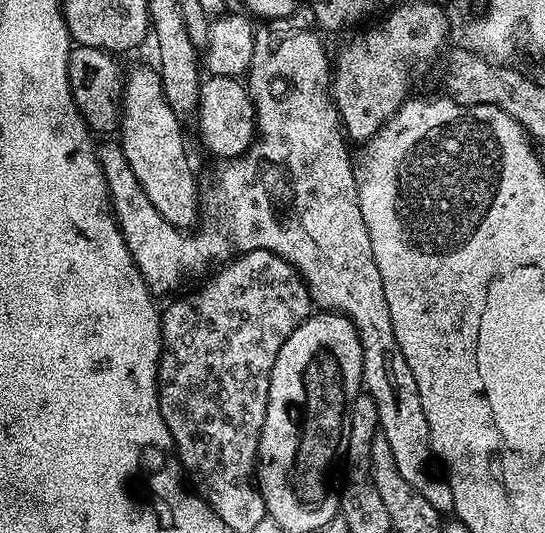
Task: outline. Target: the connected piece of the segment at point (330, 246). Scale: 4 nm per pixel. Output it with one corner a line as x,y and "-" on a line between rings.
259,28
256,29
255,39
253,40
253,60
251,61
251,67
247,69
245,75
245,85
247,91
251,93
251,99
255,104
257,137
240,158
232,158
220,165
223,167
216,172
215,182
202,187
201,217
194,232
178,230
176,226
169,224
169,220
165,220
165,216
161,216
161,212
157,212
157,208
153,208
153,204
149,204
149,196
145,196
141,184
137,184
137,176
133,176
133,168
129,168
129,160
125,160
125,152
118,141
107,142
104,146
102,143
98,147
99,162
103,165
107,187
111,192
111,204
115,207
115,216
119,223
119,230
123,233
123,239
129,248
129,252
133,256
133,260
145,280
145,284
151,289
152,295
155,296
167,294
170,290
177,289
182,284
183,277
186,274
195,274
198,270
205,269
210,262
217,261
218,258
227,260
232,256
238,255
240,252
249,250
268,250
277,256
281,256
290,266
295,267
299,271
299,275
301,275
303,281
307,283
307,290
311,294
312,303
316,307
322,308
327,312
344,314
357,328
359,339
363,345
363,386
366,393
371,394
377,404
379,428
385,436
390,450
393,451
393,460
397,463
397,472
401,472
401,477
409,484
413,484
413,488
417,488
417,492
421,492
421,496
425,496
425,500
429,500
429,504
433,504
433,508
437,508
440,515
450,515
455,509
451,485
440,477
440,475
438,478
431,471
433,455
431,452
431,441
429,440
429,420
425,420
425,408
421,408
421,392
417,392
417,380
413,380
413,371
409,369
405,355
401,352
401,344
397,344
397,336
393,336
393,316
389,316
389,300
385,300
385,284
381,280
381,272
377,272
377,260
373,260
373,244
369,244
369,228
365,228
365,216
361,216
357,170
354,165
351,167
351,154
347,151
349,142
345,137
343,124
339,117
339,110
335,106
332,59
330,57
327,59
327,50
323,47
322,40
311,30
295,30
292,34
278,34
275,30
262,30
262,28

